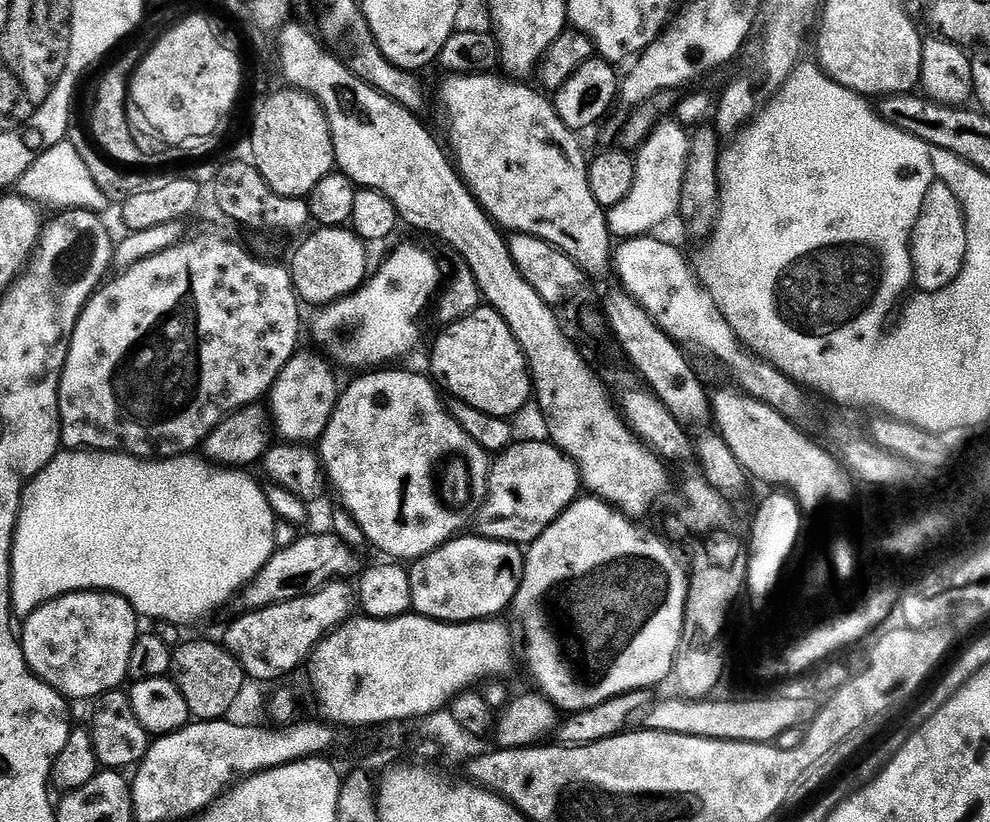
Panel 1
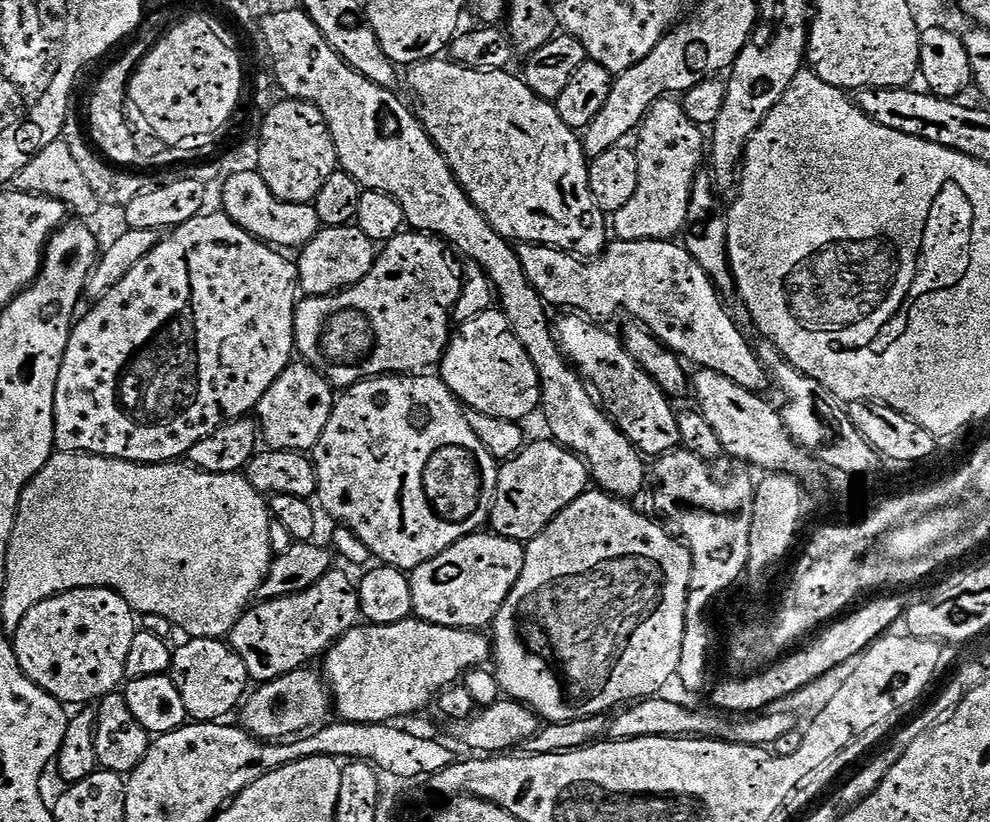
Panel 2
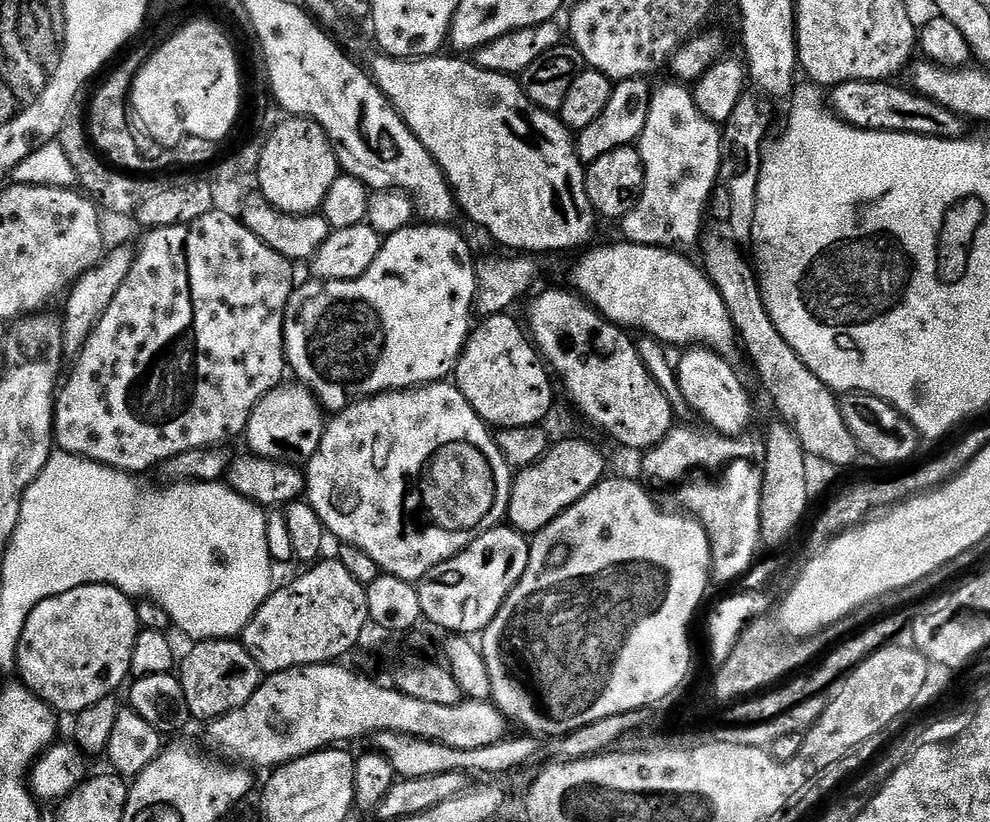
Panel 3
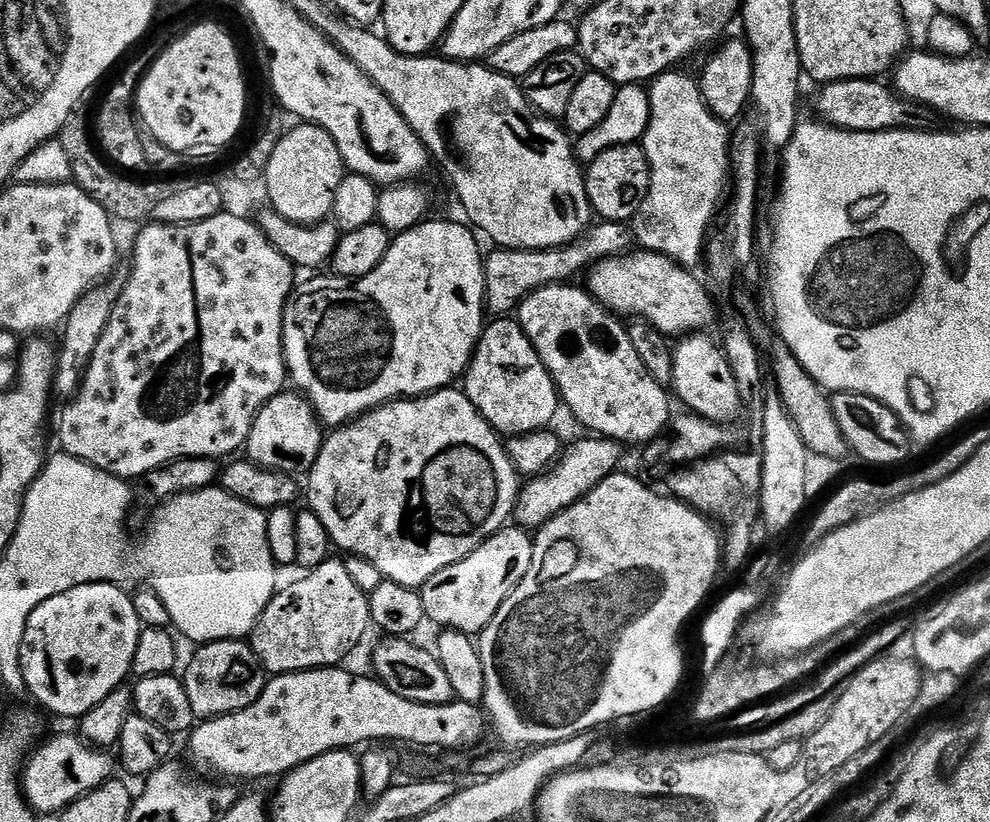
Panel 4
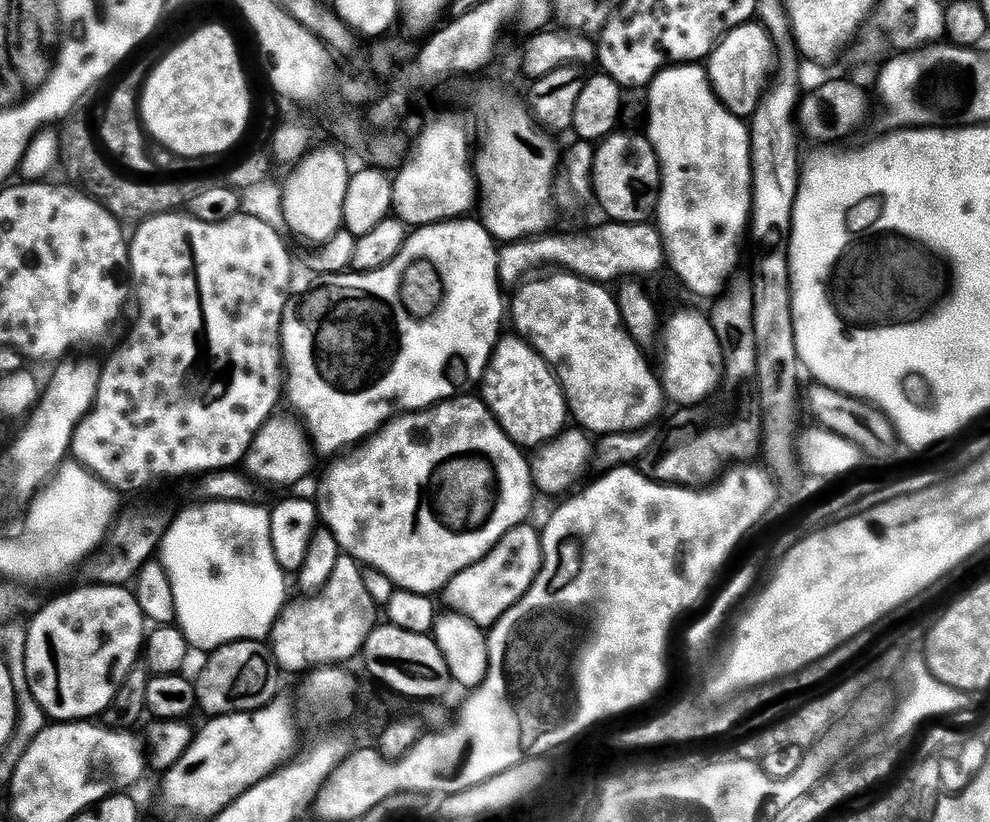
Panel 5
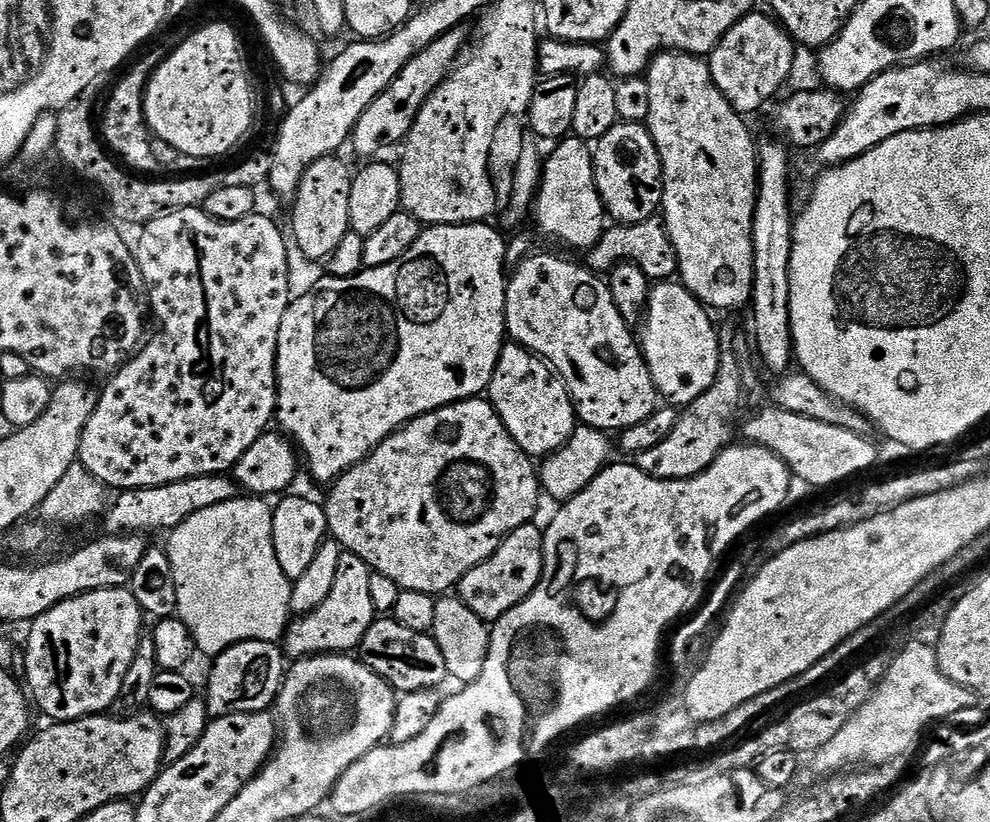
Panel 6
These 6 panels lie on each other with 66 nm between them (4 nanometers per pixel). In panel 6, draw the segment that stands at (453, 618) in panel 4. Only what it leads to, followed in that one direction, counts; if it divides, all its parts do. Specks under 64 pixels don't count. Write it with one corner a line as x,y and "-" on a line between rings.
535,523
524,524
505,536
490,558
486,558
474,570
470,570
458,585
458,597
462,603
485,622
495,622
522,602
538,586
544,569
544,533

